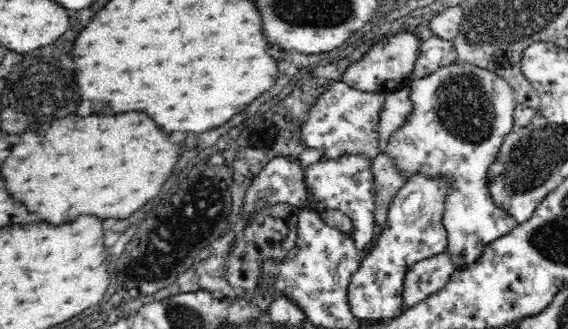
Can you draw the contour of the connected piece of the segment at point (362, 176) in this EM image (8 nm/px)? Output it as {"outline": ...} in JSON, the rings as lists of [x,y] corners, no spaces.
{"outline":[[[343,156],[339,160],[315,162],[304,168],[306,198],[301,209],[320,211],[333,208],[347,215],[355,227],[356,246],[364,249],[375,236],[374,182],[371,172],[372,161],[367,157]]]}

